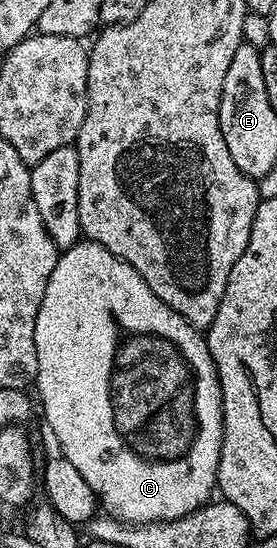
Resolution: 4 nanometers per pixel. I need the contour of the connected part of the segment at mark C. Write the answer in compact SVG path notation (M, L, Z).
M87 239L65 249L48 278L44 302L40 302L40 310L36 314L34 337L38 359L36 389L38 388L40 412L46 415L46 424L54 431L54 436L62 447L59 448L60 455L72 462L72 466L76 466L76 470L80 470L80 475L88 481L88 486L92 486L103 513L115 516L125 524L161 524L164 520L178 520L187 516L215 495L222 445L222 395L205 335L184 318L180 318L176 310L160 302L160 298L152 294L148 282L144 282L144 278L140 278L140 274L136 274L136 270L132 270L128 262L116 258L116 254L104 250L104 246Z

